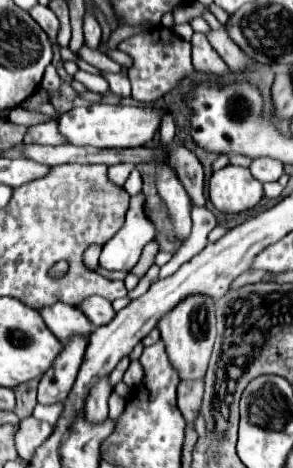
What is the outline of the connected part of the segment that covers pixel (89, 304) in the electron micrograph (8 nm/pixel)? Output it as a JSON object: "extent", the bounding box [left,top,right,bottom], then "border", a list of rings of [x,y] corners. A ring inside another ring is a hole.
{"extent":[79,296,116,326],"border":[[[89,296],[89,298],[85,298],[79,308],[91,320],[93,326],[103,326],[103,324],[111,322],[116,314],[111,302],[105,300],[105,298],[101,298],[101,296]]]}

